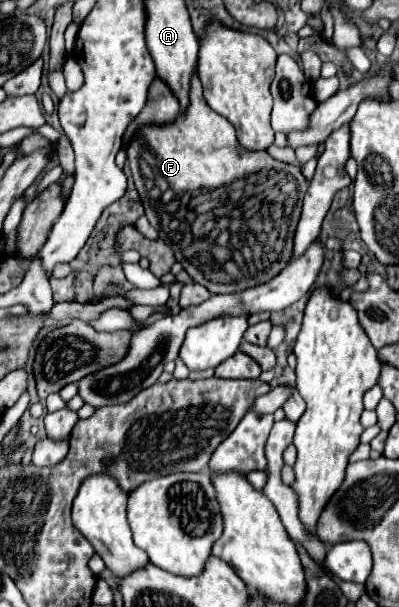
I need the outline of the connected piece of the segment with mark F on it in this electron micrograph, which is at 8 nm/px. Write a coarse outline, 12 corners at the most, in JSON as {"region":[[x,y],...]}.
{"region":[[198,74],[126,148],[146,218],[212,294],[290,262],[309,182],[240,150]]}

